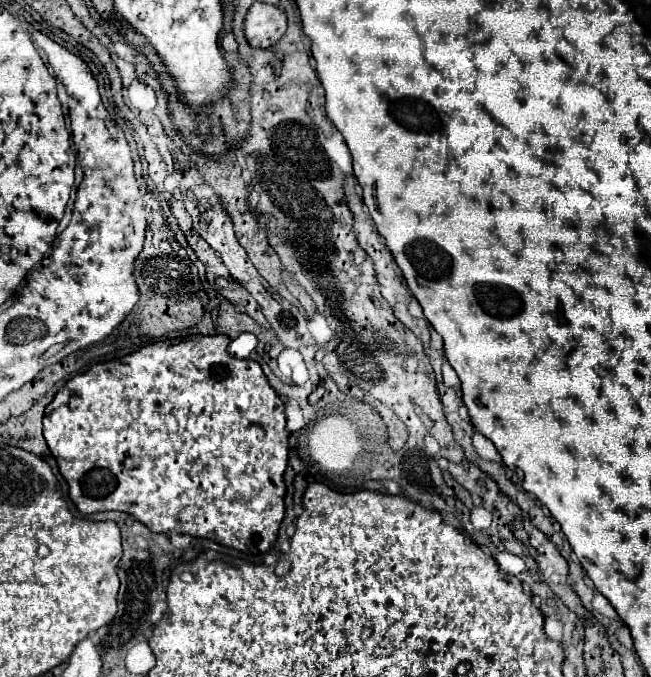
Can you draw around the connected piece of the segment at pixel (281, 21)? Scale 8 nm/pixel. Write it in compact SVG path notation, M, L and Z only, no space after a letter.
M253 3L243 21L243 33L251 47L267 49L275 45L287 29L287 15L283 9L265 3Z

